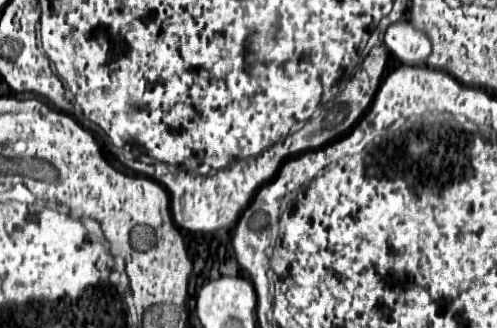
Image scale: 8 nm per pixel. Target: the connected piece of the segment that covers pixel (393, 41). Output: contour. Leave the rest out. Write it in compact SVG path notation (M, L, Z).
M399 20L391 24L385 32L385 46L403 64L421 66L431 54L431 42L419 36L419 30L409 20Z

